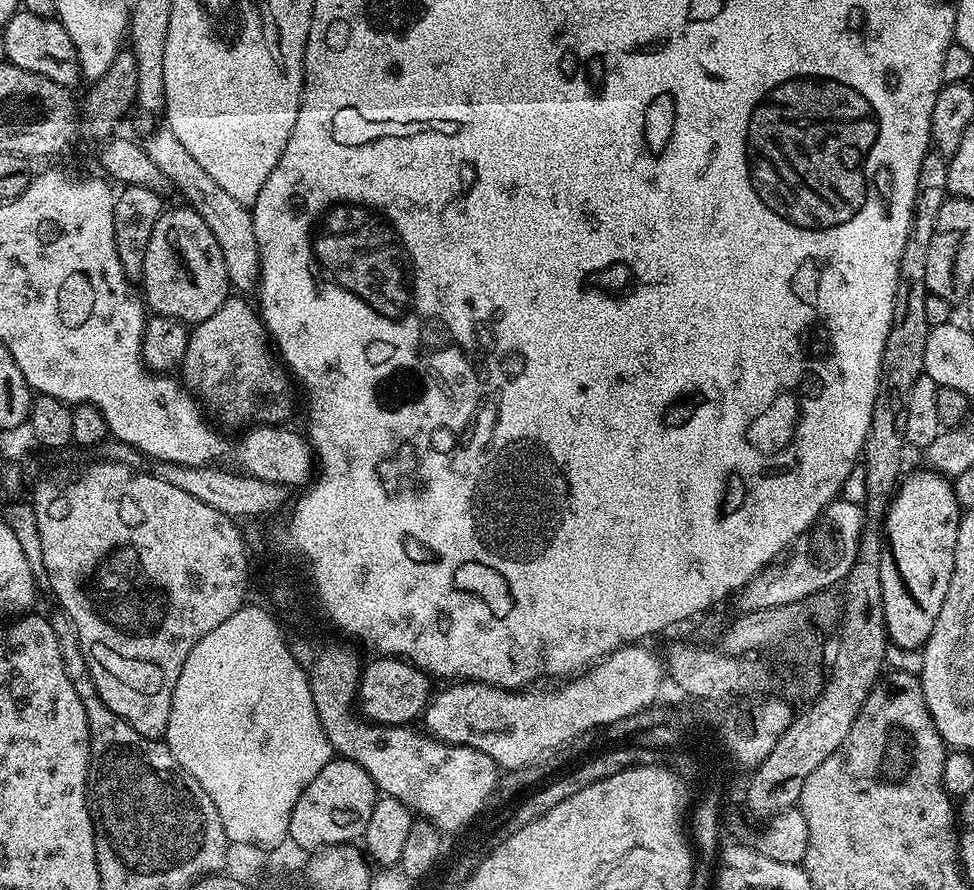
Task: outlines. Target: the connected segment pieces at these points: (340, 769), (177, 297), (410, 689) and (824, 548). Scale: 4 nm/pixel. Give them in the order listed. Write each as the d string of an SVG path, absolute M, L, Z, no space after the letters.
M334 758L318 770L318 778L314 778L314 782L302 790L298 802L294 802L288 838L309 852L327 845L355 843L363 837L377 799L376 783L358 762Z
M169 207L158 218L154 234L146 245L146 266L142 277L144 303L155 315L181 320L195 326L206 322L230 299L230 285L222 250L210 234L210 226L193 208Z
M377 655L372 661L363 665L358 685L358 708L365 720L373 724L407 724L421 715L428 707L430 697L433 695L433 681L428 673L415 668L407 660L399 656Z
M843 498L833 500L831 504L824 507L815 524L794 541L790 551L783 559L769 564L760 572L759 576L753 578L747 586L740 589L738 593L738 599L740 599L739 611L745 613L754 610L766 610L774 606L798 604L807 601L809 599L807 596L816 598L824 594L827 588L832 588L835 584L837 587L850 574L850 570L854 566L854 558L860 549L860 537L864 535L865 531L866 517L861 505L846 502Z

